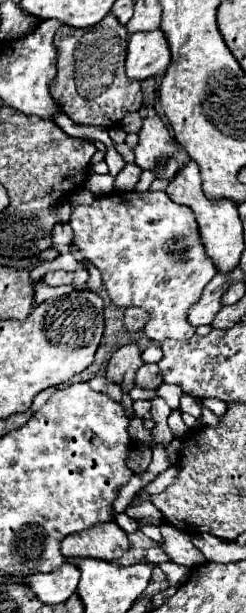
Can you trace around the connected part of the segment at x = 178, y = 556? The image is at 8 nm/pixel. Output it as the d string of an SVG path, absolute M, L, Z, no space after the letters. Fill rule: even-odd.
M160 526L162 532L162 550L170 556L172 562L184 564L184 566L200 566L206 562L204 554L194 548L190 542L190 536L182 530L176 530L174 526Z

